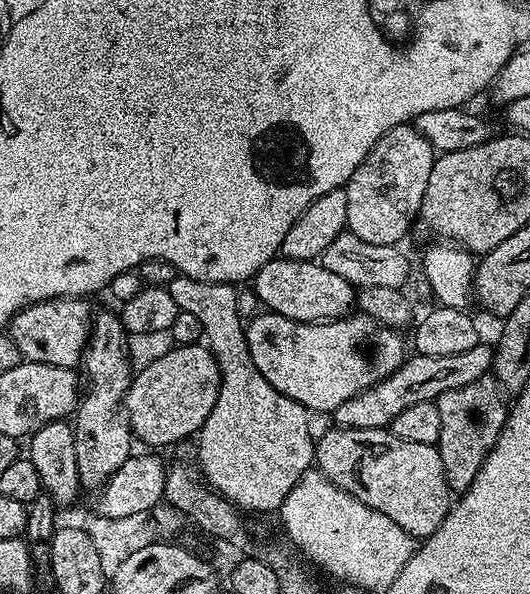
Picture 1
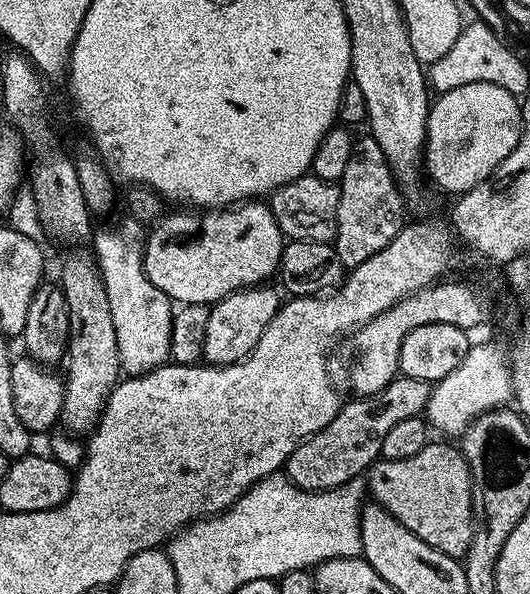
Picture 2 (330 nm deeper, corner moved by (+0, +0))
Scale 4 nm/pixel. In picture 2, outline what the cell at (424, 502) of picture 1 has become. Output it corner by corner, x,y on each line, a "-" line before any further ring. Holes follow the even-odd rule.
430,442
425,448
418,450
418,454
410,458
401,460
381,458
368,469
366,481
368,480
368,488
372,491
371,499
390,514
394,514
394,518
398,518
398,522
402,522
402,526
406,526
410,534
418,534
422,542
434,546
434,550
442,550
442,554
463,558
474,544
472,479
463,452
455,443
444,443
448,444

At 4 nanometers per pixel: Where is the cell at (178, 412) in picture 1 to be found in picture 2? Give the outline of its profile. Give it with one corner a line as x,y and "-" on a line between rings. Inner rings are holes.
253,286
231,292
226,298
217,300
210,307
210,322
206,326
206,342
203,359
209,365
236,364
245,360
258,346
258,338
262,338
262,330
270,326
274,314
282,303
279,291
268,288
272,286

